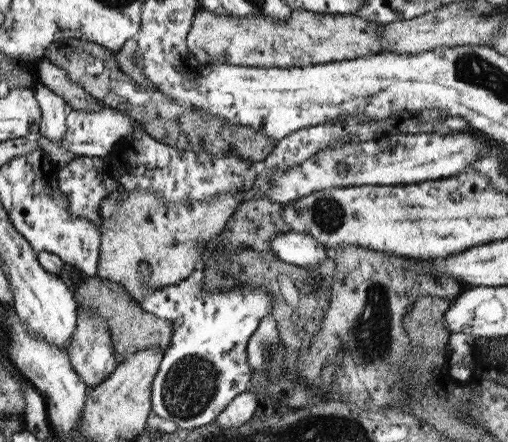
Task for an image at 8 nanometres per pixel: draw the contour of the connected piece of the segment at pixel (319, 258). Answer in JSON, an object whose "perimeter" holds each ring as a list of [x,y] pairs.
{"perimeter":[[[286,232],[271,237],[272,254],[284,262],[304,267],[317,266],[327,261],[328,248],[314,236],[301,232]]]}

